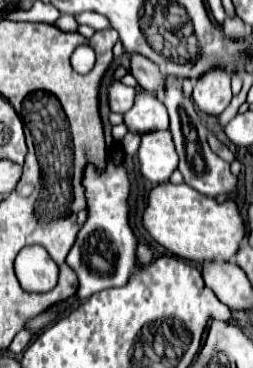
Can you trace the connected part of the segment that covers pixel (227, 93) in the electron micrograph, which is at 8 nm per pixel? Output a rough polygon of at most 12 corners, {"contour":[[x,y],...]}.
{"contour":[[212,68],[194,84],[194,102],[222,114],[232,100],[230,74]]}

